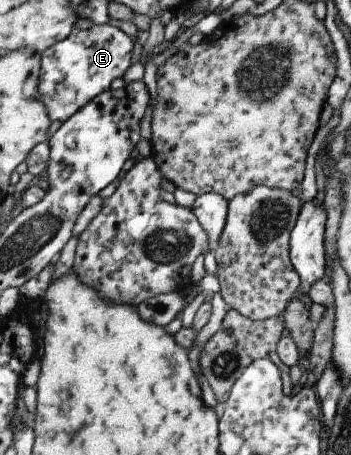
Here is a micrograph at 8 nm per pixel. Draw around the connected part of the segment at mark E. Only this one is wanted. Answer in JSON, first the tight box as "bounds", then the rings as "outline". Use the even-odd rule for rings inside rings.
{"bounds":[38,24,134,121],"outline":[[[94,24],[91,28],[80,30],[72,28],[70,33],[62,40],[53,43],[50,47],[41,51],[39,59],[38,91],[40,99],[47,111],[50,121],[68,119],[76,110],[88,103],[94,96],[102,93],[110,87],[112,79],[122,78],[124,71],[130,65],[134,43],[129,35],[126,35],[118,26],[108,24]]]}

